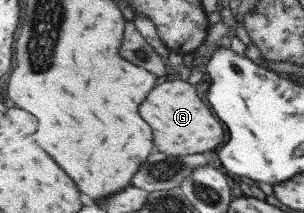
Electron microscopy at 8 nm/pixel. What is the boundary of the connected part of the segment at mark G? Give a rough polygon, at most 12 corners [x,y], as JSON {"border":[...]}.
{"border":[[185,79],[140,106],[158,150],[210,152],[222,122]]}

